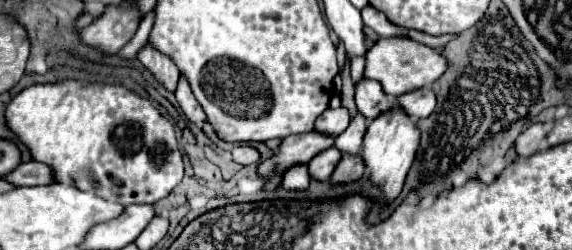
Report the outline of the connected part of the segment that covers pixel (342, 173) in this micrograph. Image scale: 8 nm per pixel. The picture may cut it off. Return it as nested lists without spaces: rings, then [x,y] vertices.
[[[342,156],[340,164],[336,166],[334,174],[332,174],[332,182],[352,182],[358,180],[364,174],[364,160],[362,156]]]

